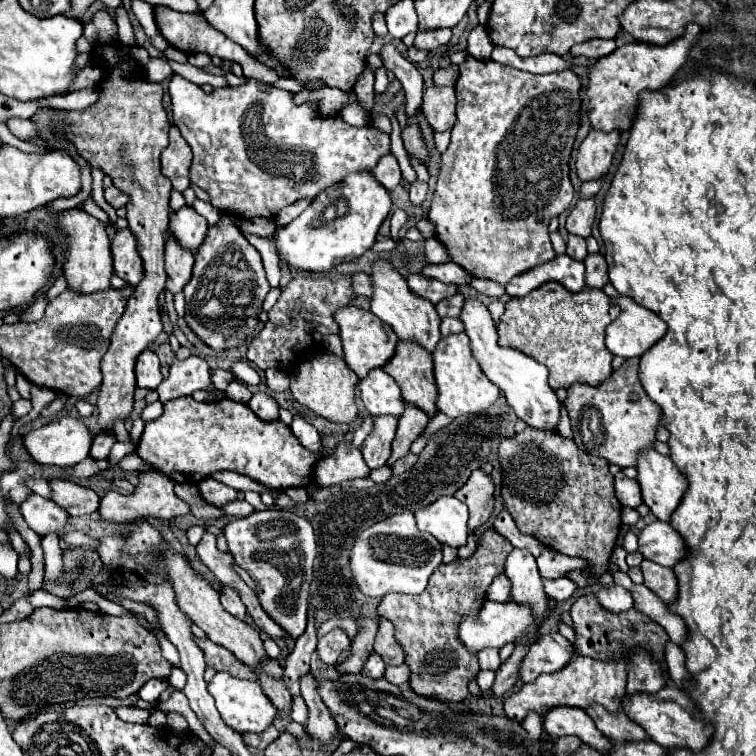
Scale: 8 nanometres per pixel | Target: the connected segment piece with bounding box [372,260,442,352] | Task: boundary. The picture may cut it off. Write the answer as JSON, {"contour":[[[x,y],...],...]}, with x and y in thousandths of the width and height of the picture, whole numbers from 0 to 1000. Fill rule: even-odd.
{"contour":[[[500,344],[492,352],[492,376],[495,376],[495,392],[492,392],[492,413],[511,429],[519,431],[524,444],[529,450],[545,450],[556,455],[561,463],[574,466],[579,450],[585,447],[582,442],[582,418],[574,407],[571,399],[548,392],[537,376],[537,370],[526,362],[526,357],[508,344]]]}

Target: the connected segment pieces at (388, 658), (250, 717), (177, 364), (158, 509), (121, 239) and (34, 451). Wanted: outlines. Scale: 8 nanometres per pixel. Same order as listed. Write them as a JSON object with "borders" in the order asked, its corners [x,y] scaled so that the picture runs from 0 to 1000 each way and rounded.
{"borders":[[[[503,820],[503,831],[495,849],[495,862],[516,881],[529,881],[534,876],[534,862],[521,844],[521,828],[513,820]]],[[[288,889],[280,897],[280,902],[275,905],[275,915],[286,926],[286,937],[288,937],[291,947],[294,947],[294,952],[307,966],[312,966],[317,971],[323,971],[323,968],[349,968],[365,950],[365,937],[362,937],[362,931],[357,931],[354,921],[349,921],[341,902],[307,897],[299,889]]],[[[251,471],[246,476],[230,476],[225,484],[225,497],[214,503],[206,516],[212,521],[212,532],[222,532],[275,513],[280,513],[275,479],[262,471]]],[[[196,622],[196,624],[188,624],[185,627],[185,643],[180,643],[177,653],[172,656],[161,656],[156,651],[143,651],[135,661],[132,661],[132,685],[138,690],[146,690],[146,693],[167,693],[172,688],[180,688],[180,685],[193,685],[193,683],[206,683],[206,685],[217,685],[217,688],[225,688],[228,683],[241,683],[241,680],[249,680],[249,667],[243,661],[238,661],[233,653],[230,653],[230,638],[206,624],[206,622]]],[[[169,302],[153,304],[148,315],[148,341],[151,341],[153,365],[167,370],[167,376],[180,378],[188,370],[190,357],[188,357],[185,336],[180,331],[180,315]]],[[[79,553],[29,577],[29,590],[45,611],[61,616],[95,616],[119,598],[122,577],[101,553]]]]}

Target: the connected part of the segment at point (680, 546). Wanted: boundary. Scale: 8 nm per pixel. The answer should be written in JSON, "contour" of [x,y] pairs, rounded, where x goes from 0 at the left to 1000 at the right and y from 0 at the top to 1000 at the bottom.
{"contour":[[[862,690],[844,709],[847,730],[854,741],[862,741],[873,749],[892,751],[894,743],[910,738],[910,722],[902,709],[884,690]]]}

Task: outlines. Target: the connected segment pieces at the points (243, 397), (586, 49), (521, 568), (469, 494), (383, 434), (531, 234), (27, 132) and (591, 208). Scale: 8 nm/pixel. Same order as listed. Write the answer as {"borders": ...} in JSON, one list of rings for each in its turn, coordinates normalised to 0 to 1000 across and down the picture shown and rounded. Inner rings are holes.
{"borders":[[[[310,501],[302,509],[298,519],[300,526],[312,532],[323,532],[323,534],[327,534],[333,525],[333,520],[328,516],[328,513],[325,513],[325,508],[320,507],[315,501]]],[[[775,53],[772,58],[757,61],[757,74],[775,74],[780,79],[791,79],[812,69],[812,63],[815,63],[812,53]]],[[[680,725],[667,746],[667,759],[677,770],[677,794],[685,799],[701,799],[709,815],[714,815],[722,807],[725,791],[717,778],[709,738],[698,728]]],[[[627,622],[619,638],[601,653],[608,664],[614,664],[622,675],[619,698],[627,704],[638,693],[646,690],[653,675],[653,638],[648,627],[638,622]]],[[[500,550],[495,553],[495,569],[479,587],[479,603],[489,622],[503,619],[511,614],[519,593],[519,579],[524,574],[524,558],[521,550]]],[[[619,77],[614,85],[608,85],[608,103],[603,108],[603,167],[598,169],[598,185],[593,198],[585,204],[582,212],[582,230],[579,230],[579,246],[571,262],[571,272],[566,280],[566,291],[574,296],[574,307],[577,315],[587,323],[590,333],[593,333],[593,344],[603,347],[606,352],[611,352],[622,365],[630,368],[646,368],[661,376],[672,376],[680,365],[698,360],[701,354],[730,344],[735,339],[728,312],[725,312],[725,294],[730,286],[741,286],[746,278],[751,278],[757,262],[759,262],[759,251],[751,235],[751,212],[754,212],[754,201],[757,201],[757,190],[759,190],[759,177],[765,169],[765,159],[767,159],[767,108],[765,101],[757,93],[746,93],[746,95],[733,95],[733,98],[701,98],[701,95],[690,95],[667,85],[659,85],[653,79],[646,82],[635,82],[627,77]]],[[[11,159],[8,167],[11,167],[13,175],[16,175],[19,180],[24,180],[26,185],[29,185],[29,183],[40,183],[42,177],[45,177],[45,180],[53,180],[50,172],[45,169],[45,164],[42,164],[40,159]]],[[[786,262],[765,265],[765,270],[757,275],[757,280],[749,288],[749,304],[754,310],[778,315],[780,304],[783,304],[783,296],[786,296],[786,283],[788,283]]]]}

